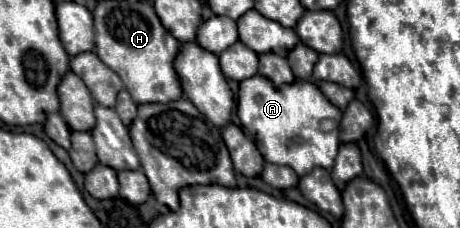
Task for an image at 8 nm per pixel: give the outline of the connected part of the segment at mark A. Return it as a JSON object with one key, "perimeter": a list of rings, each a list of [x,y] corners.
{"perimeter":[[[263,74],[245,78],[239,82],[237,116],[267,162],[291,166],[299,176],[315,166],[333,168],[343,112],[325,98],[315,82],[293,80],[291,84],[275,84]]]}

